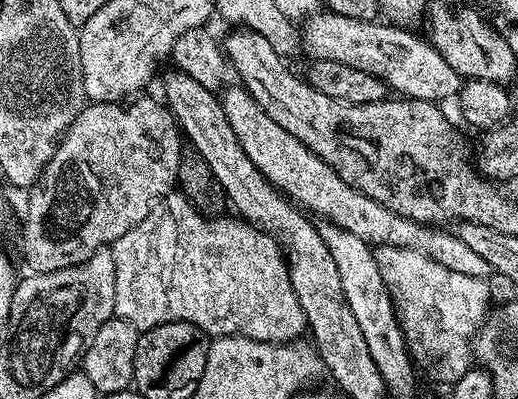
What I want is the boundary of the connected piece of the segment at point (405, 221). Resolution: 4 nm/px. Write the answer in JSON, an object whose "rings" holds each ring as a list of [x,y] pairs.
{"rings":[[[227,84],[221,90],[220,100],[224,115],[228,115],[228,123],[232,123],[232,131],[236,131],[236,139],[240,139],[240,147],[244,147],[244,155],[248,155],[255,167],[303,210],[358,235],[371,247],[390,244],[392,247],[410,248],[422,252],[449,270],[482,278],[491,276],[492,270],[487,260],[476,255],[476,251],[467,247],[449,228],[421,225],[411,217],[396,215],[388,211],[388,207],[376,203],[376,199],[368,199],[368,195],[348,187],[348,183],[344,183],[344,179],[340,179],[340,175],[336,175],[336,171],[332,171],[324,159],[308,151],[308,147],[304,147],[296,135],[288,135],[280,123],[268,119],[247,89],[242,88],[241,84],[233,84]]]}

